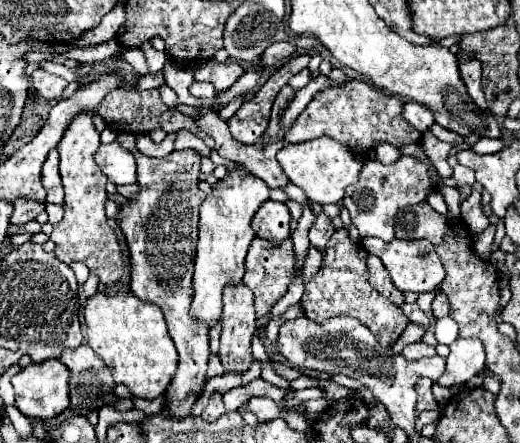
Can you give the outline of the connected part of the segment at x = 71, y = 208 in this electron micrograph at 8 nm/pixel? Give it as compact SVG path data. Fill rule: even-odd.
M84 112L78 114L64 138L60 140L58 152L60 152L60 176L66 192L64 200L64 218L54 224L54 232L50 234L50 240L56 244L56 258L70 264L70 262L84 262L92 274L100 278L100 282L108 288L120 284L126 264L122 258L122 248L116 238L116 232L108 226L106 218L106 202L108 202L108 192L106 192L106 182L108 178L102 174L100 166L94 160L96 150L100 148L100 134L96 132L92 124L94 112Z

